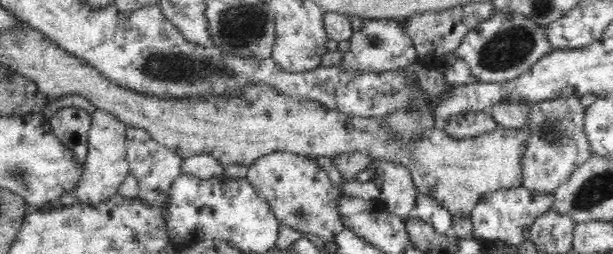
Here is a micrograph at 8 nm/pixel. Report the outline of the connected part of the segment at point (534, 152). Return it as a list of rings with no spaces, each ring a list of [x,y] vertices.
[[[578,95],[548,98],[531,105],[524,126],[528,130],[528,140],[521,160],[524,187],[536,192],[555,192],[583,162],[588,160],[588,156],[592,154],[592,143],[585,131],[586,111],[587,108],[582,104],[582,96]]]

